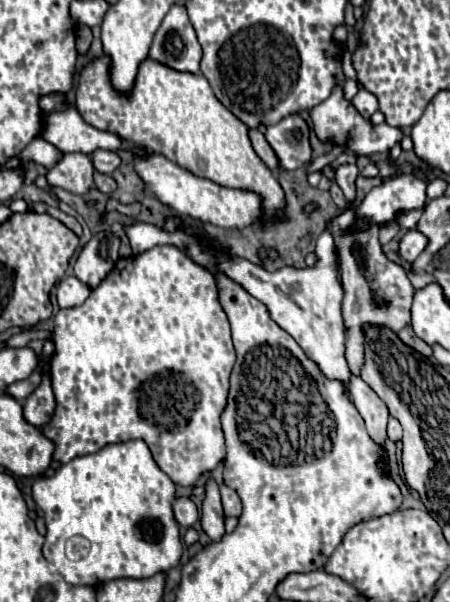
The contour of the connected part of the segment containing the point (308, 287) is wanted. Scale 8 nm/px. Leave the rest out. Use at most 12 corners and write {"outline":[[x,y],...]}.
{"outline":[[123,224],[133,254],[171,244],[227,274],[349,396],[331,232],[313,268],[265,268],[183,230]]}

